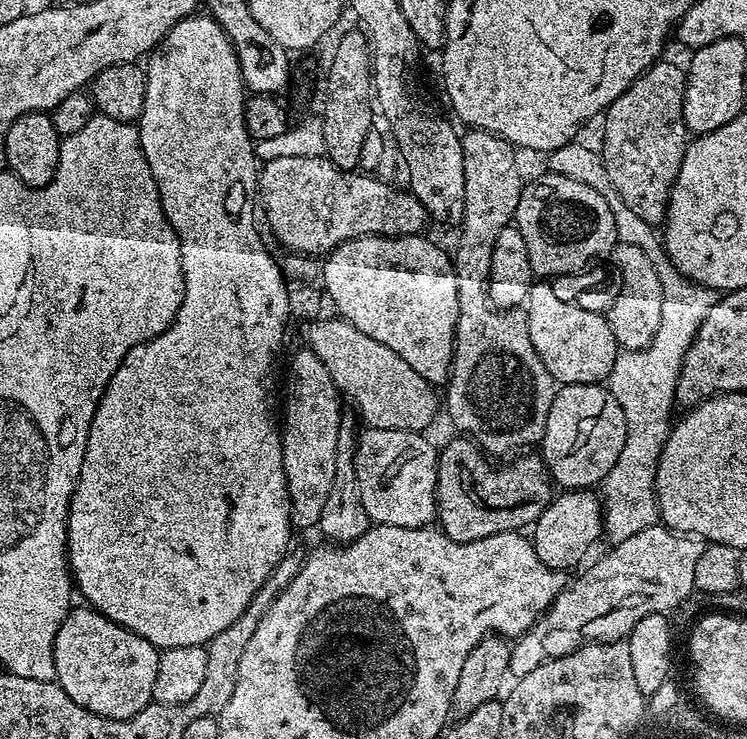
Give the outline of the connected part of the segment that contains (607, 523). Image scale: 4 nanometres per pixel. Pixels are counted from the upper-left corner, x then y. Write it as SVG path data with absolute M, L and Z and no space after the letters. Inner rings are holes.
M575 140L558 150L549 153L547 169L573 178L590 186L590 190L598 190L602 198L606 198L606 206L614 214L616 238L622 244L636 244L654 262L658 270L658 278L662 282L662 322L660 329L651 344L633 352L624 350L617 355L614 366L606 381L609 392L618 398L618 406L622 406L622 414L626 414L626 446L622 446L622 454L618 454L618 462L606 474L602 485L602 507L604 510L604 532L609 541L616 543L625 541L638 530L646 530L657 523L660 518L656 501L656 467L662 454L668 433L672 431L674 415L672 408L677 407L676 387L684 359L702 326L706 314L718 299L717 289L708 288L705 284L696 284L681 274L672 264L662 243L659 231L646 218L638 218L630 206L619 196L610 183L610 174L606 171L603 155L596 149L580 144Z

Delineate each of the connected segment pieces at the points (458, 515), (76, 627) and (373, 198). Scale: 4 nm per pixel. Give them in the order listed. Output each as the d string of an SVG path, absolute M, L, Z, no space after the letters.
M463 434L455 438L457 440L439 449L436 462L439 531L454 542L465 544L478 538L490 538L490 534L499 532L520 532L535 524L554 499L554 481L543 459L539 455L520 454L492 468L493 461L476 441Z
M91 606L73 607L54 638L56 683L78 706L111 720L129 720L153 703L160 652Z
M325 155L318 157L286 157L276 158L274 161L266 161L258 172L258 208L262 213L262 220L268 223L270 231L276 235L276 240L284 248L289 248L289 253L303 254L309 258L320 258L332 251L333 248L339 246L342 242L350 242L354 238L362 238L363 236L414 236L425 231L424 223L429 223L430 217L428 211L422 206L422 202L418 202L418 198L414 198L412 193L407 190L399 192L396 188L391 188L388 184L383 184L380 180L375 180L375 175L365 174L363 171L347 172L338 166L334 166L334 162L330 162Z

